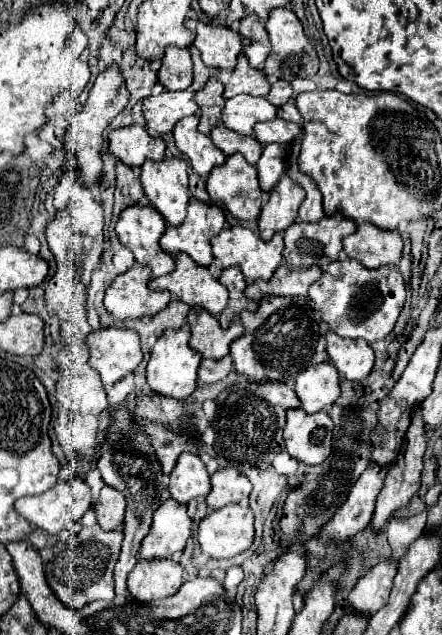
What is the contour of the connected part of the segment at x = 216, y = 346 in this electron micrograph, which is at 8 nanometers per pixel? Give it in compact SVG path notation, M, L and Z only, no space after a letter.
M193 307L187 315L191 327L189 345L207 359L223 359L229 353L229 345L245 333L241 321L233 321L229 329L221 329L219 321L201 307Z

